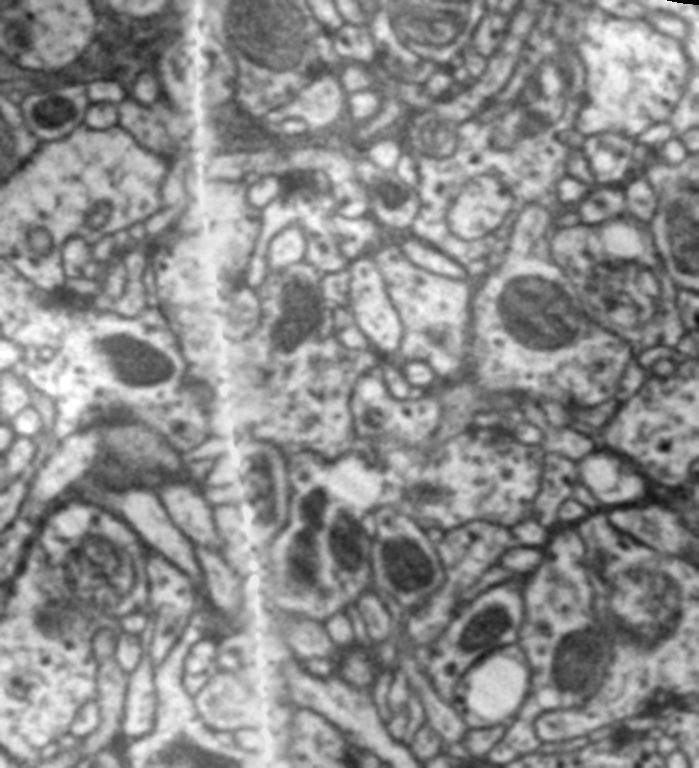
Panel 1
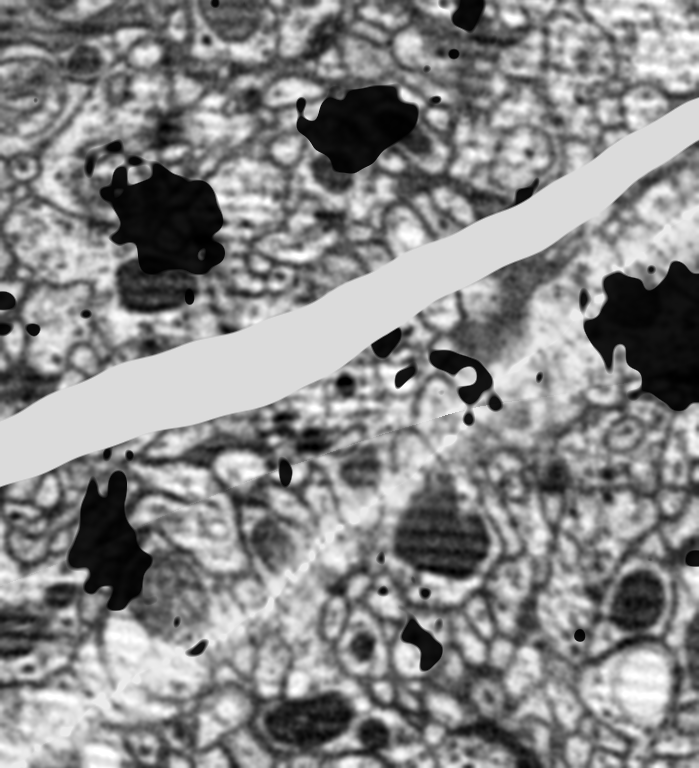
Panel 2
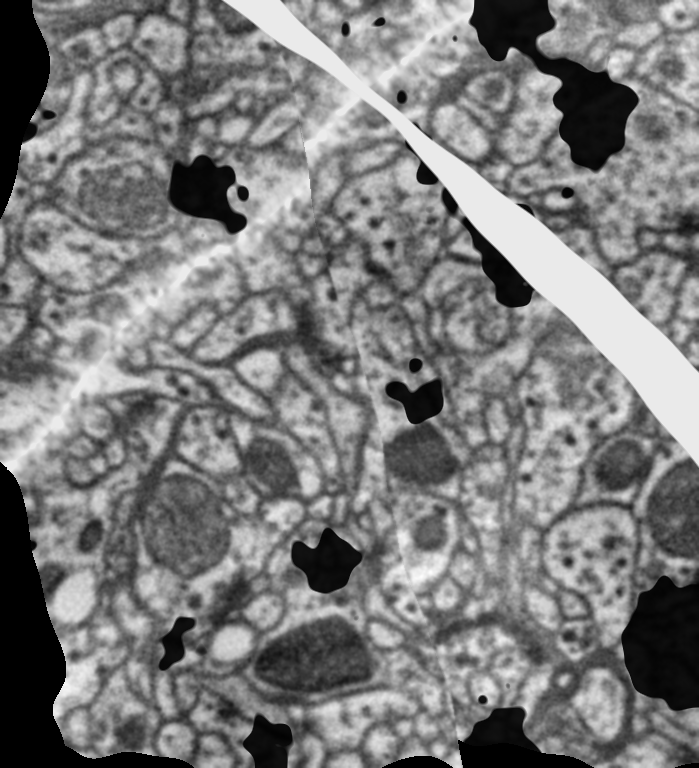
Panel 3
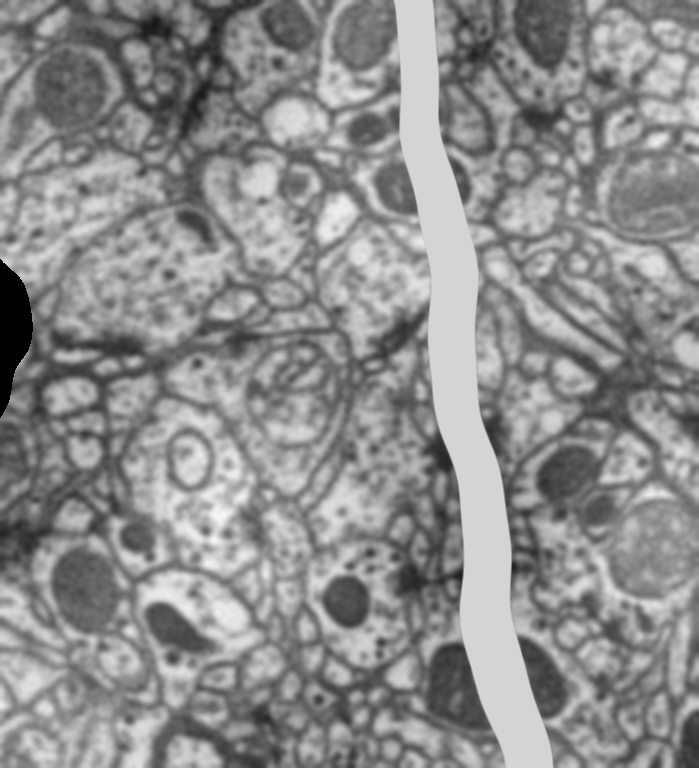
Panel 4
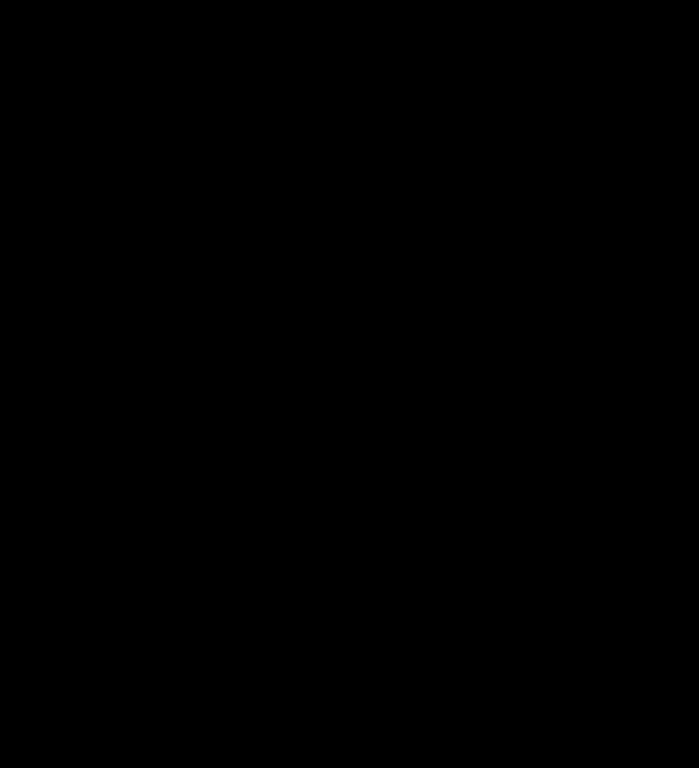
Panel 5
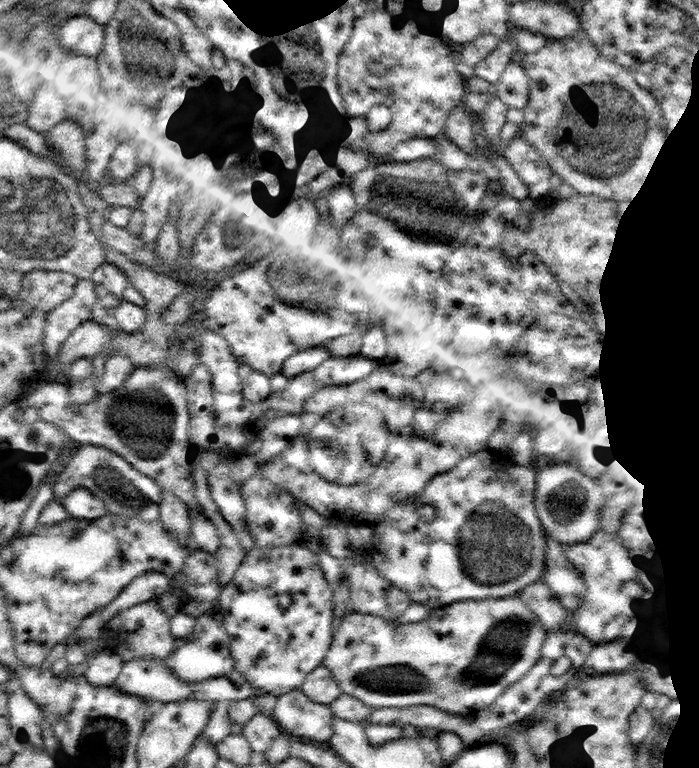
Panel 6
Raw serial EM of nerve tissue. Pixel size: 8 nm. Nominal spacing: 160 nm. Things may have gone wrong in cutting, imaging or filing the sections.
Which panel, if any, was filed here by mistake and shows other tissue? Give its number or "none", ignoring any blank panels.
none

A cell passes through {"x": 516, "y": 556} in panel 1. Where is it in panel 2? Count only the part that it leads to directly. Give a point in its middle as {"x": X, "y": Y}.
{"x": 682, "y": 533}

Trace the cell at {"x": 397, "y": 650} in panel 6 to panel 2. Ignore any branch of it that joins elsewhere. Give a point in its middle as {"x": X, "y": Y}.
{"x": 632, "y": 695}

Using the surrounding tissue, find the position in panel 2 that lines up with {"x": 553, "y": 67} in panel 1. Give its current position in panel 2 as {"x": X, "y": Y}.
{"x": 592, "y": 26}

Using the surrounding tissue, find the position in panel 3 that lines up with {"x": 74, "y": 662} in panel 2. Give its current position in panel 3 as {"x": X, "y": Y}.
{"x": 99, "y": 615}

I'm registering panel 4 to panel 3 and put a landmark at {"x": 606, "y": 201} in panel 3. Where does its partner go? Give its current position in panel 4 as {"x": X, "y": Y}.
{"x": 194, "y": 317}

